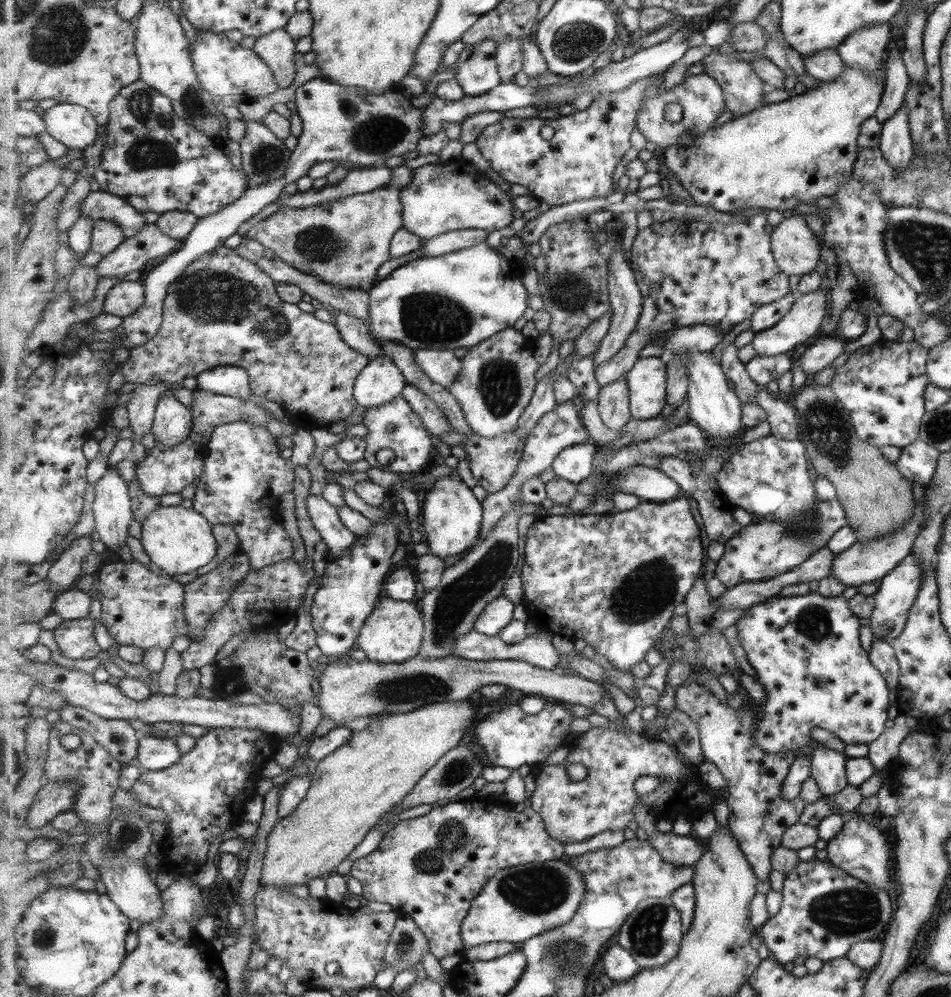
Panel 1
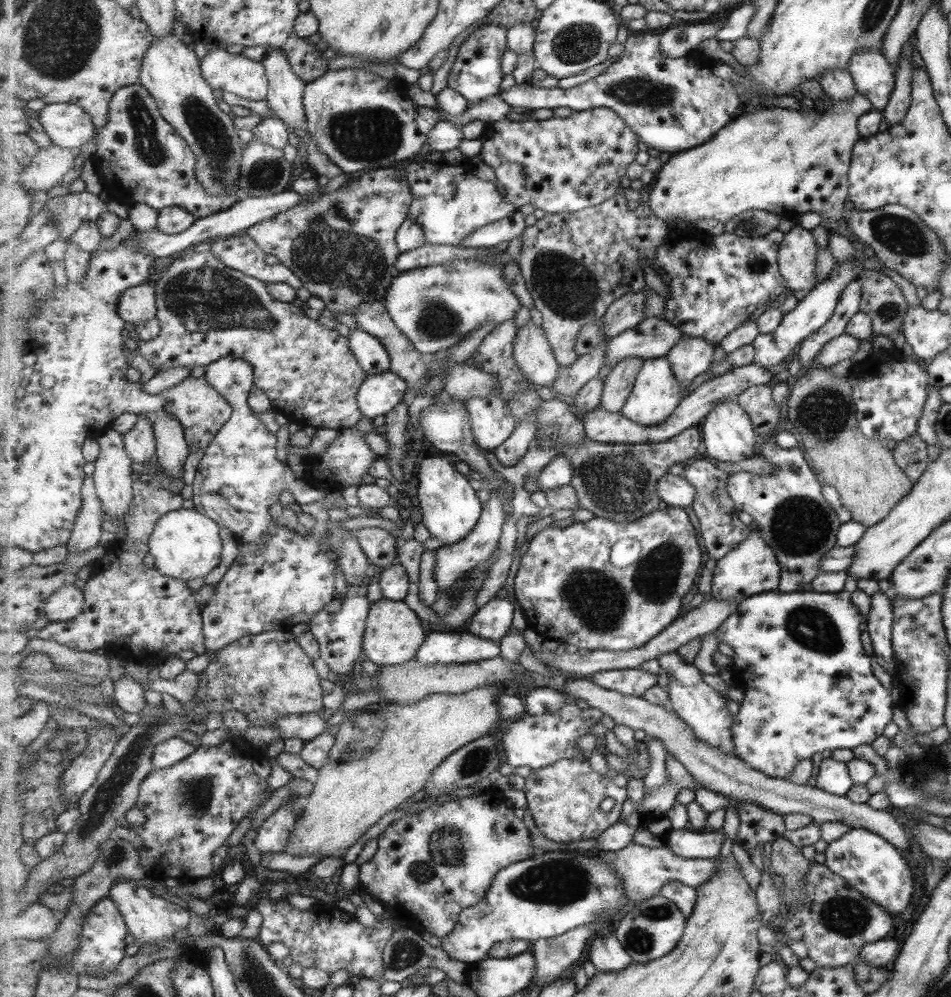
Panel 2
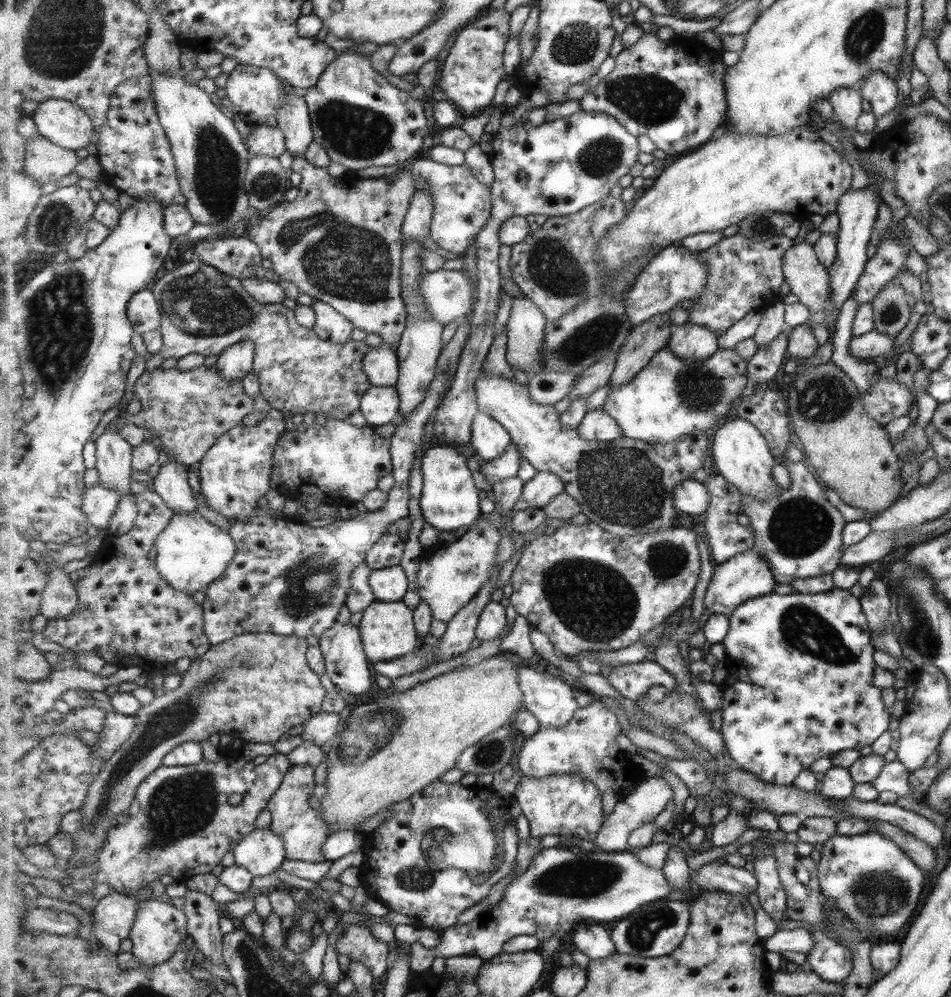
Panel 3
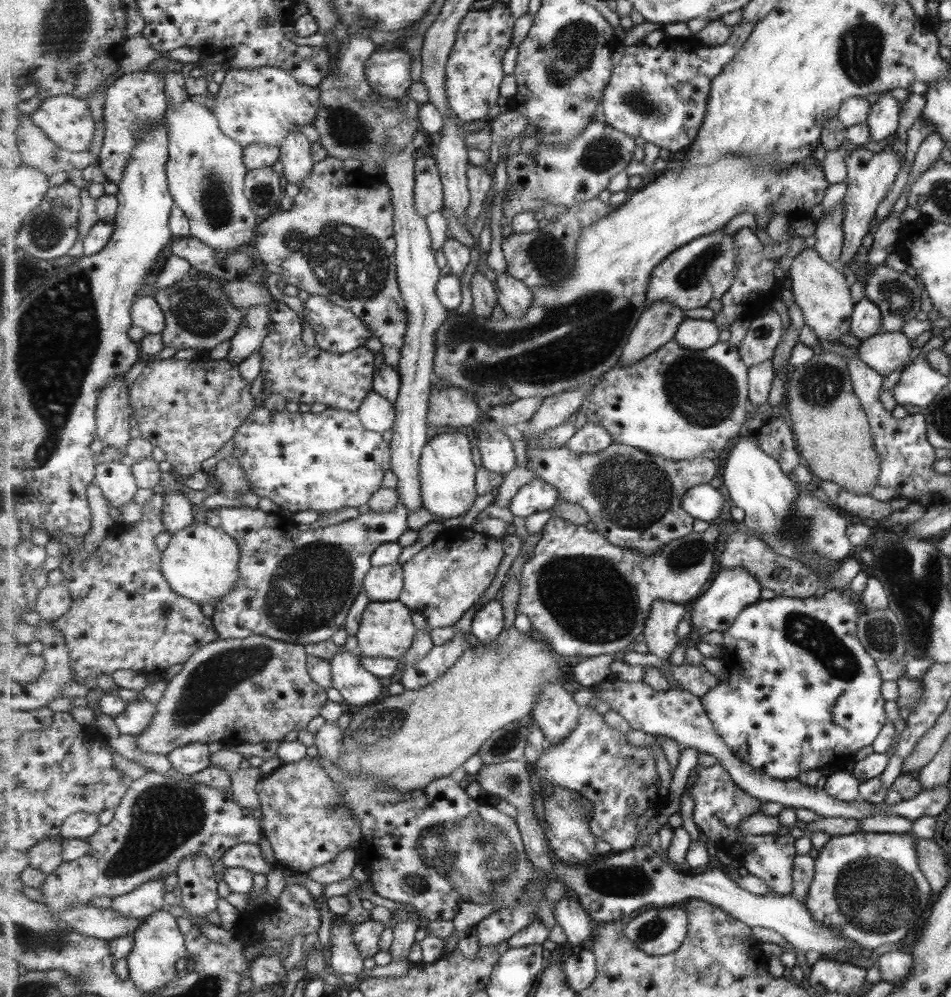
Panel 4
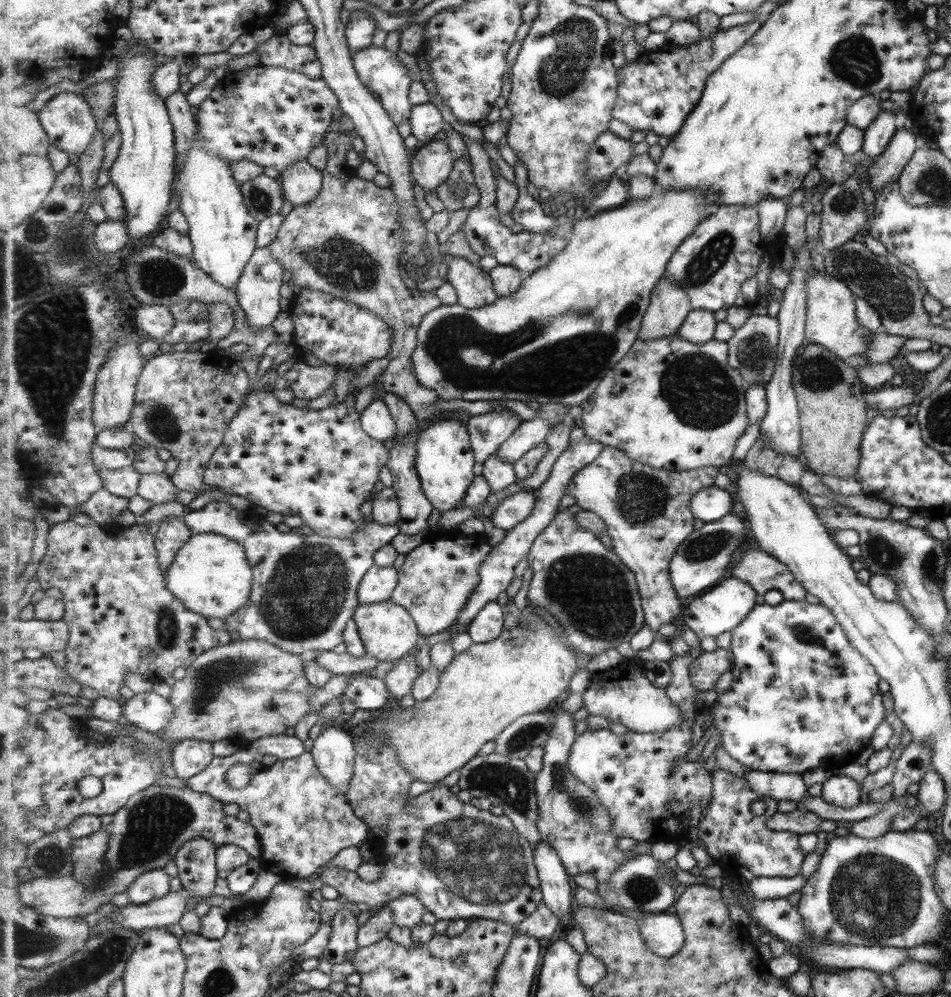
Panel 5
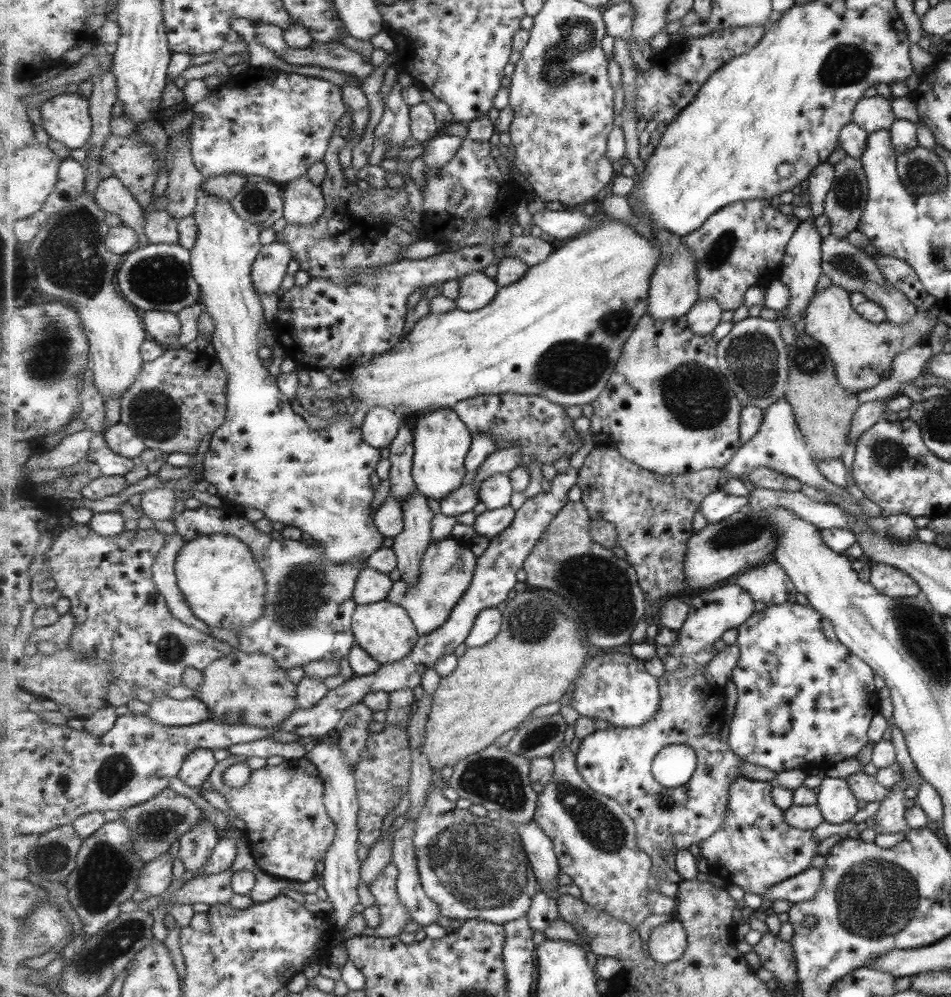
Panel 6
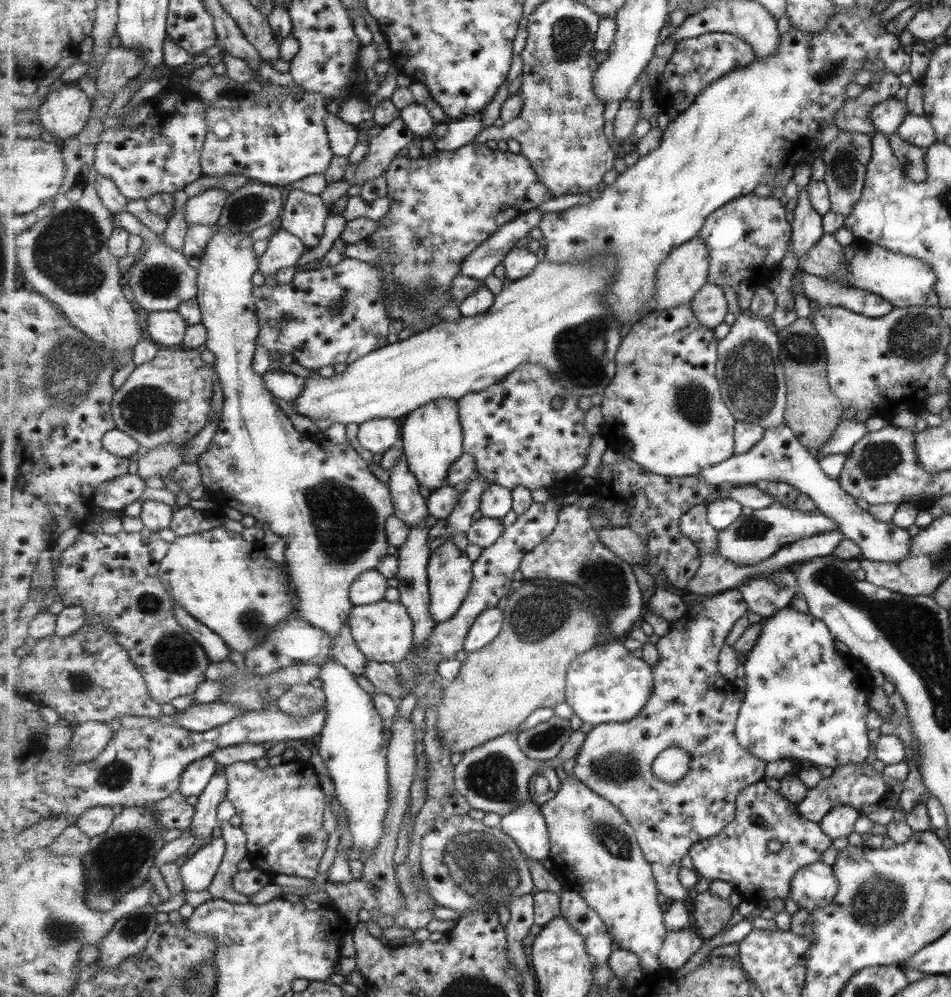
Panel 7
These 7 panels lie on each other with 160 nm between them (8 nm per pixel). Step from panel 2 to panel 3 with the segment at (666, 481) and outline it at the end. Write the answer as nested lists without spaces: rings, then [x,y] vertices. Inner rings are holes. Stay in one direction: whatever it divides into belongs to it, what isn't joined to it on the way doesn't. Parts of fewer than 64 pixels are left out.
[[[686,480],[676,488],[675,508],[688,517],[705,515],[712,497],[705,483]]]

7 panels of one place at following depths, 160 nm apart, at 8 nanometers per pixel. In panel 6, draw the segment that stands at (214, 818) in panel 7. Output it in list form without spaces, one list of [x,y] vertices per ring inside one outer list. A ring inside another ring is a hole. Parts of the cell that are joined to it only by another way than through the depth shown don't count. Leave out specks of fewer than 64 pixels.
[[[203,819],[179,839],[178,858],[193,878],[205,874],[207,862],[213,856],[220,839],[215,824],[208,819]]]

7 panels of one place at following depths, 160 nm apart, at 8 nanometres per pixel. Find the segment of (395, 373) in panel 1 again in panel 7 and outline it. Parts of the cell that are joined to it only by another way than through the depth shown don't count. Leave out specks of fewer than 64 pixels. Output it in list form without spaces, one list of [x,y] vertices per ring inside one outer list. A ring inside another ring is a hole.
[[[376,419],[361,424],[358,441],[361,447],[374,454],[387,453],[402,443],[402,426],[395,419]]]

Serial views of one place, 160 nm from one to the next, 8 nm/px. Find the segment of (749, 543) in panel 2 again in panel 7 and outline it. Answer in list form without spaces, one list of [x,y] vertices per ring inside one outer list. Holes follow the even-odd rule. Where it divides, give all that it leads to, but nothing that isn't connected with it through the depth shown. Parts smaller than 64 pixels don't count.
[[[733,589],[702,599],[689,608],[683,618],[670,624],[669,632],[656,642],[660,661],[652,665],[655,684],[646,707],[632,721],[594,726],[587,733],[572,770],[574,778],[606,798],[628,818],[645,857],[652,865],[658,889],[670,902],[681,900],[690,904],[693,894],[683,887],[680,880],[683,858],[697,841],[721,834],[736,819],[740,792],[764,780],[768,771],[768,762],[755,756],[738,739],[736,728],[744,703],[743,695],[719,672],[719,654],[725,640],[735,622],[748,612],[743,593],[740,589]],[[672,746],[686,750],[692,760],[689,772],[677,782],[661,780],[653,770],[657,757]]]

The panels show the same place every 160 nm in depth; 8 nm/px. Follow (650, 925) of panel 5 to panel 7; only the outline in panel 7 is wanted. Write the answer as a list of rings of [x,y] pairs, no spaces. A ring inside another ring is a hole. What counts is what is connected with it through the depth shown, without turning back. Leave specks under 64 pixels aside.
[[[683,929],[681,931],[669,931],[665,939],[664,947],[660,952],[662,966],[669,972],[683,968],[693,954],[699,952],[703,946],[703,938],[696,933],[695,929]]]

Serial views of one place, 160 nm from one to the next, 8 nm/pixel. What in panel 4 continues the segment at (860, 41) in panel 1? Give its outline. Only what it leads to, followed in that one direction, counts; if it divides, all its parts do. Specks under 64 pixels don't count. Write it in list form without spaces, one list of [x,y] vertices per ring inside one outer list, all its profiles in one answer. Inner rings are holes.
[[[888,91],[877,93],[878,99],[870,104],[870,111],[866,118],[869,138],[873,142],[879,142],[895,133],[900,111],[899,102]]]

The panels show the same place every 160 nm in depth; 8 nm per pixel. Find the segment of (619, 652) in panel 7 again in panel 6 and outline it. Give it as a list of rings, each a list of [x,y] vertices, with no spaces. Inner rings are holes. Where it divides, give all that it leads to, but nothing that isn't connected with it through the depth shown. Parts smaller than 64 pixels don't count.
[[[610,651],[585,661],[569,699],[579,716],[606,720],[612,726],[625,728],[644,725],[657,712],[660,702],[660,681],[648,671],[646,661],[629,652]]]

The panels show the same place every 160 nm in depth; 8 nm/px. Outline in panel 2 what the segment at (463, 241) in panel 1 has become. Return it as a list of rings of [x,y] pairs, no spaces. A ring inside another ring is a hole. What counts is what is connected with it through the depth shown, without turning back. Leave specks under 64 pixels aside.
[[[517,211],[513,216],[498,220],[496,223],[488,224],[473,234],[470,234],[461,247],[467,248],[493,248],[501,242],[510,242],[523,236],[527,230],[525,215]]]

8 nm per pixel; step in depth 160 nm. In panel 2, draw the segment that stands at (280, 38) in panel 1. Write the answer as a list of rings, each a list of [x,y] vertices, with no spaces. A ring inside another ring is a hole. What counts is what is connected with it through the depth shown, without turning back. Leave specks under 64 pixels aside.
[[[246,46],[239,52],[239,55],[262,62],[266,66],[270,82],[269,96],[266,102],[275,112],[276,116],[283,120],[287,128],[293,132],[295,128],[303,128],[305,124],[307,125],[308,118],[306,115],[304,94],[308,84],[295,74],[284,50],[273,48],[272,46]]]

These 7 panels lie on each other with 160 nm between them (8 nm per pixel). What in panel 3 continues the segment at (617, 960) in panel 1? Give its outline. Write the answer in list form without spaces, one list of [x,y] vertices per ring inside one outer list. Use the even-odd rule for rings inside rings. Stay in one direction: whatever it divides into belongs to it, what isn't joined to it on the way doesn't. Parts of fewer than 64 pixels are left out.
[[[598,924],[575,926],[574,932],[567,940],[584,953],[590,961],[605,958],[616,952],[611,934]]]

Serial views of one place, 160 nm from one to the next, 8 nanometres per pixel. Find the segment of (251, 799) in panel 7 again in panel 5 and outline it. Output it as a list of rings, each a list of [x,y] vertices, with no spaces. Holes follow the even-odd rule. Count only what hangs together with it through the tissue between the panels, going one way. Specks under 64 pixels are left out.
[[[249,748],[237,749],[225,757],[215,756],[203,772],[185,783],[195,792],[210,794],[225,804],[238,804],[248,812],[263,846],[263,859],[259,860],[264,870],[284,879],[311,878],[344,848],[359,847],[368,841],[370,826],[356,815],[347,792],[337,792],[321,774],[311,751],[291,760],[279,759],[272,767],[265,766],[257,772],[245,788],[231,788],[226,781],[230,766],[238,762],[250,764],[253,757],[254,751]]]

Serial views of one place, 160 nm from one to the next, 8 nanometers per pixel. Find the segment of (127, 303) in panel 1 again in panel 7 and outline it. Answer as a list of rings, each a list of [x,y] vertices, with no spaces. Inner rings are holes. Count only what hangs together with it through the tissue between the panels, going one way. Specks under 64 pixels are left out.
[[[178,310],[150,312],[146,321],[149,336],[164,348],[174,348],[175,344],[181,344],[189,325]]]

